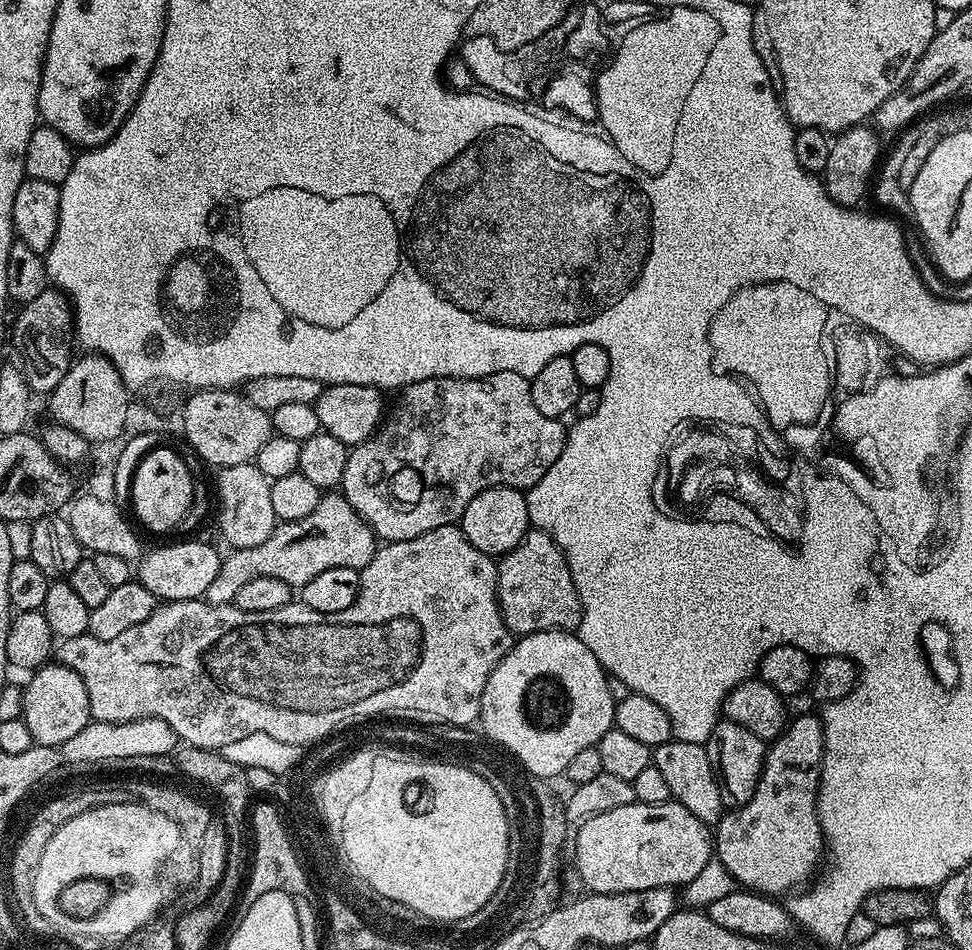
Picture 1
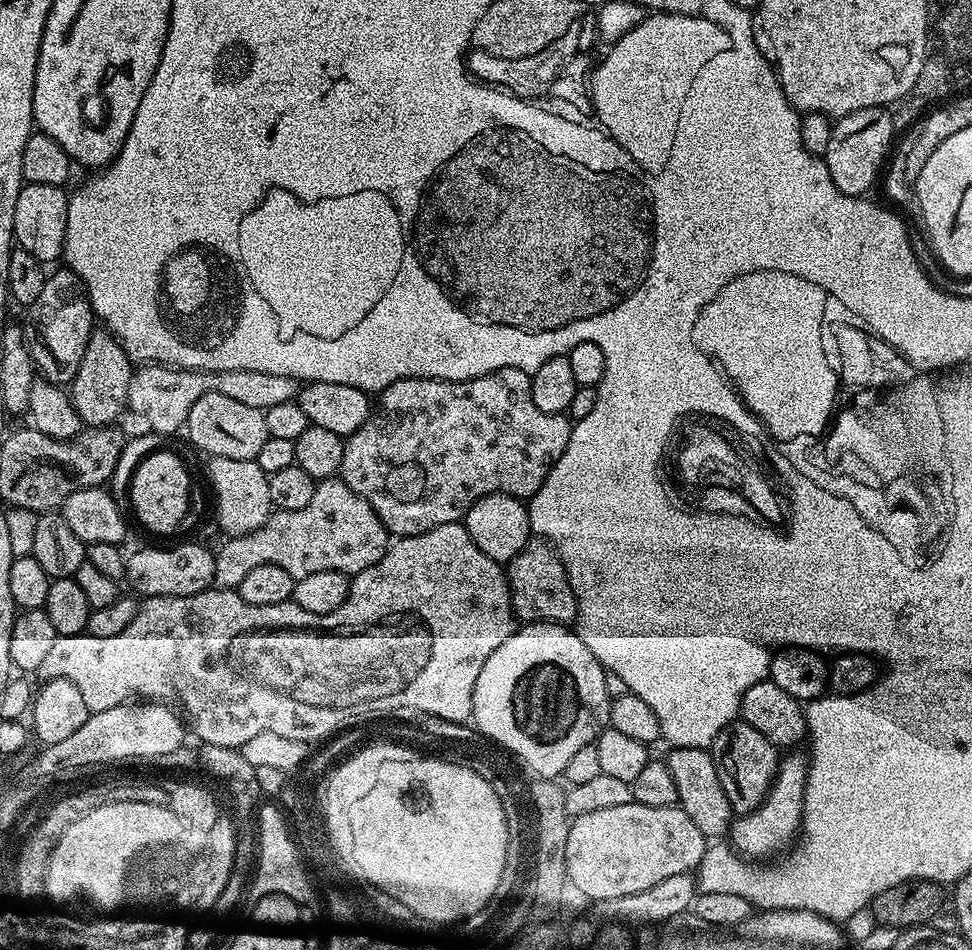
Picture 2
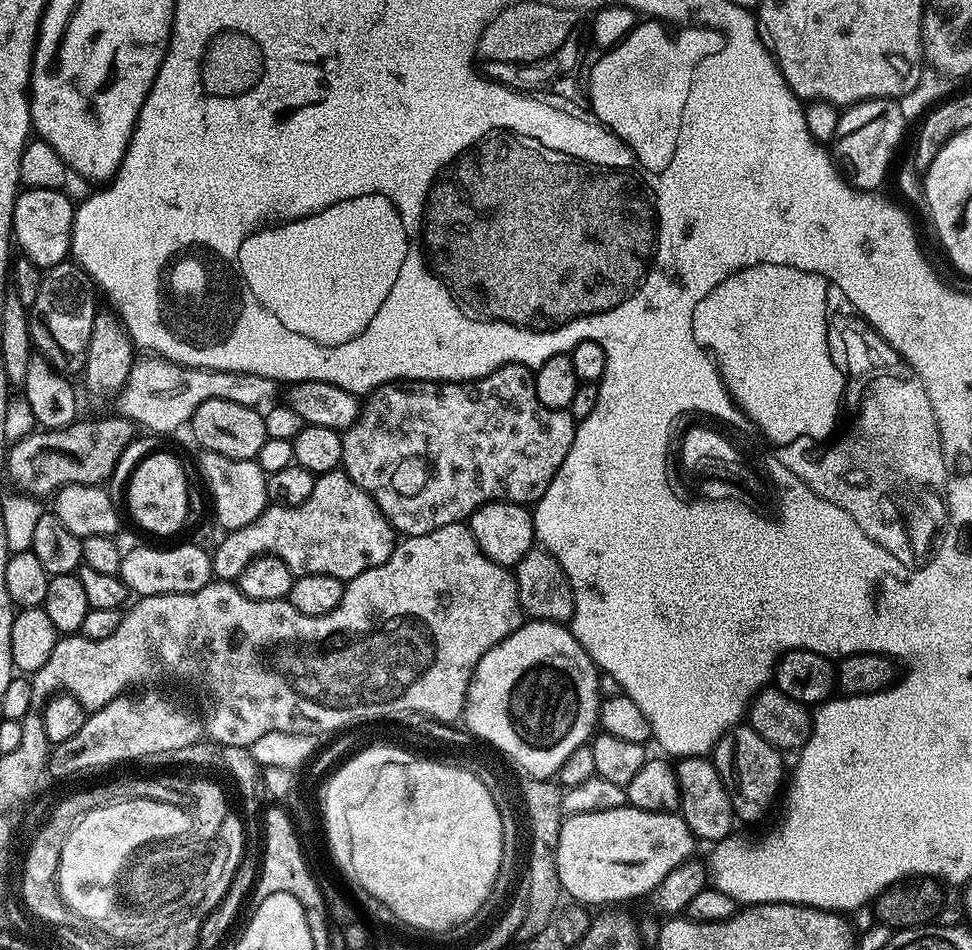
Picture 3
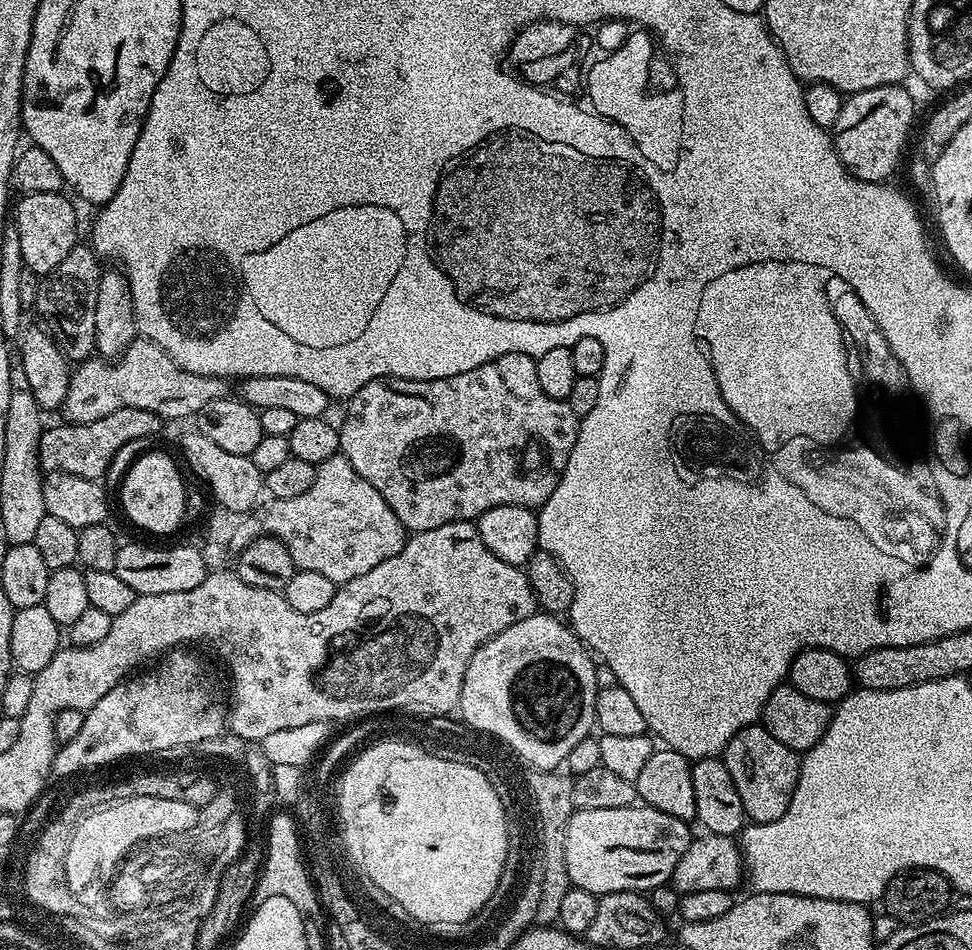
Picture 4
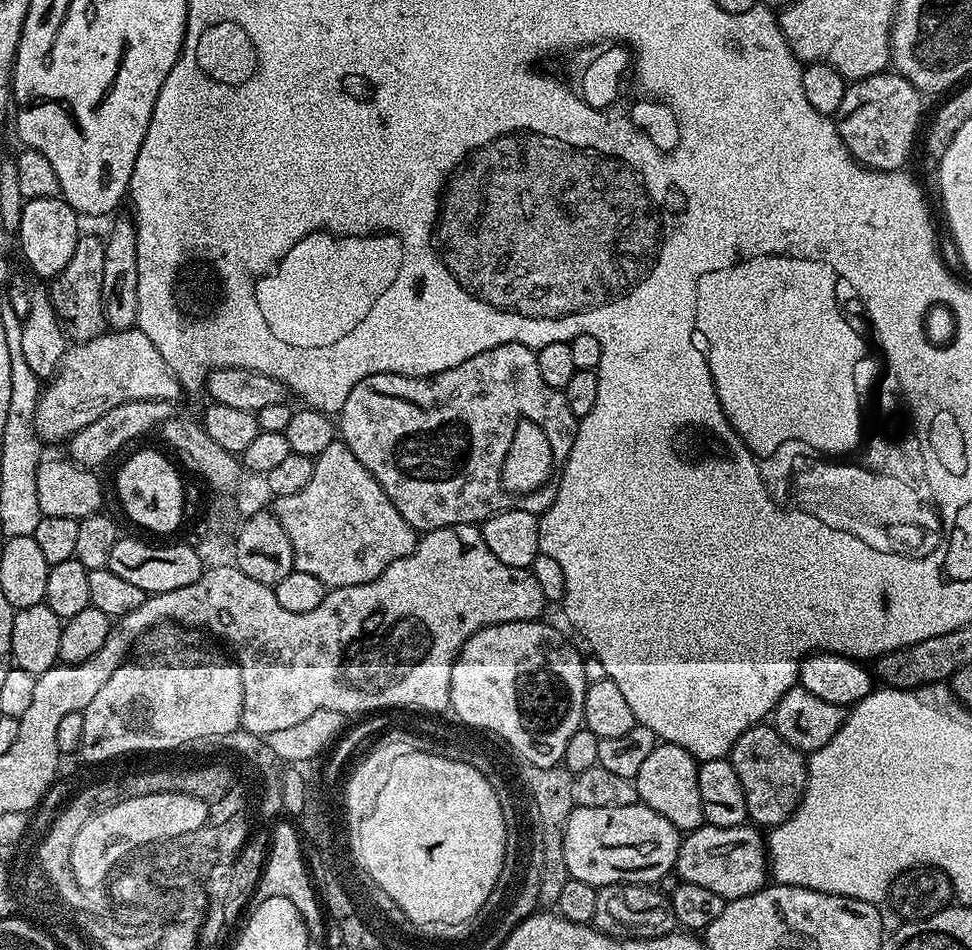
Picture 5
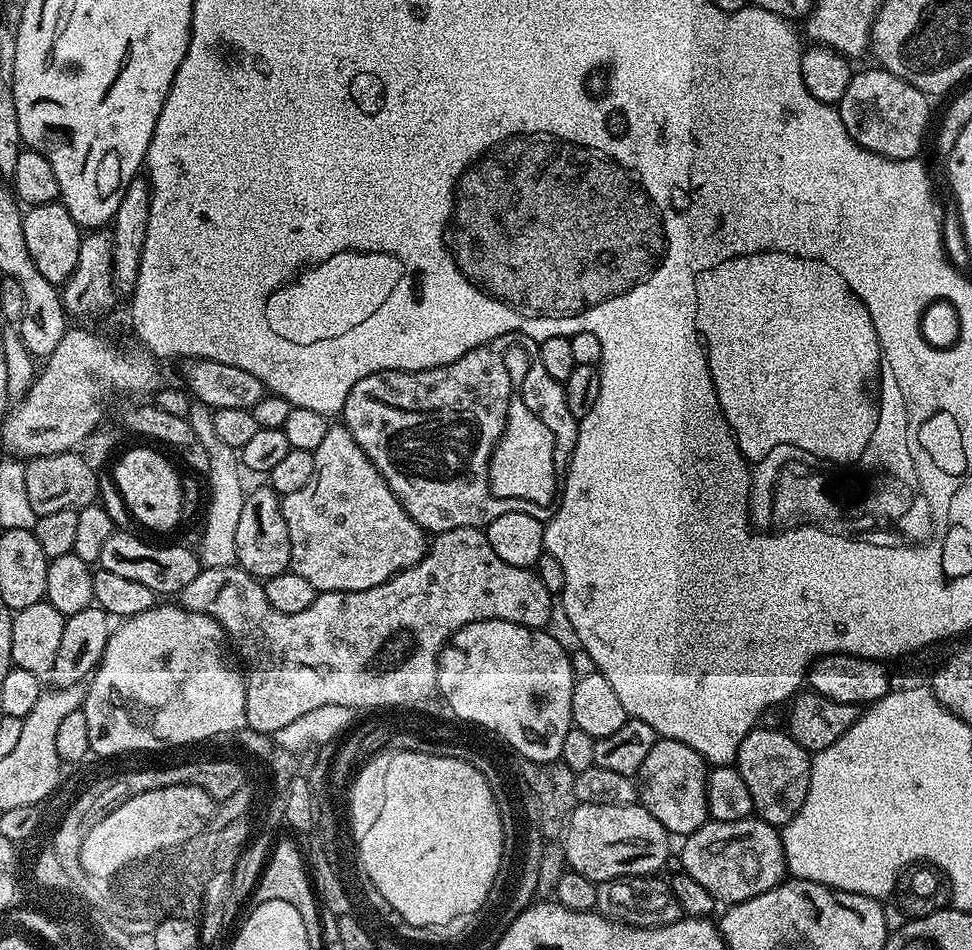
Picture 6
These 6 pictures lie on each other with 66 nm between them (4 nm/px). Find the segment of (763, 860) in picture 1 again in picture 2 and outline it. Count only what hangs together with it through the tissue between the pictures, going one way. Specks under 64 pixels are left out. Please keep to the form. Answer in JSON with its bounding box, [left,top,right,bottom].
[730,750,809,858]

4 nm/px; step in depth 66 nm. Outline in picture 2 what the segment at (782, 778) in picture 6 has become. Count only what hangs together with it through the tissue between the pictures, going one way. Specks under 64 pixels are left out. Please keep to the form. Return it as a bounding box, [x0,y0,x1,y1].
[710,722,781,816]

